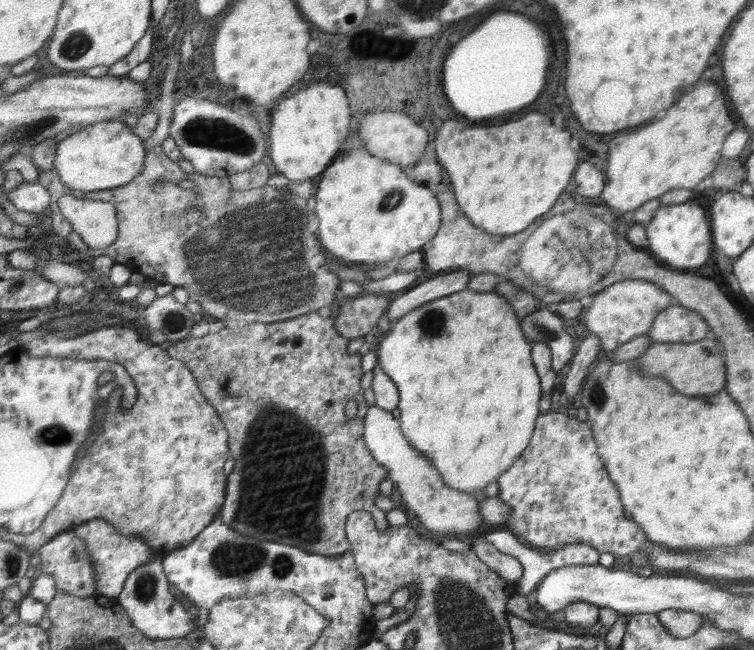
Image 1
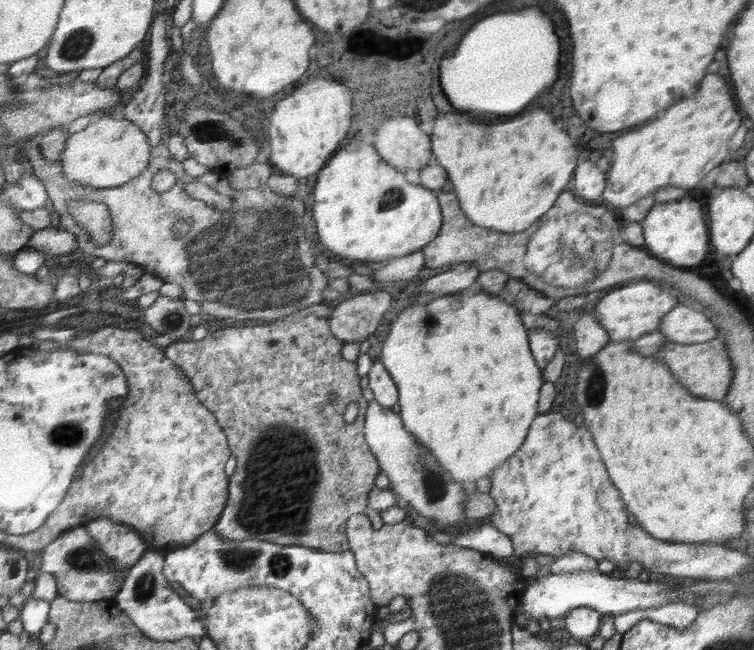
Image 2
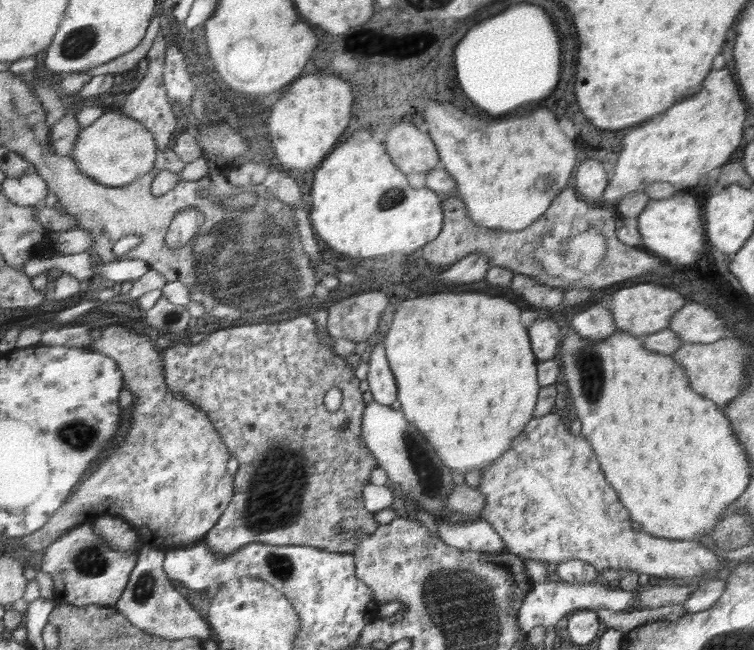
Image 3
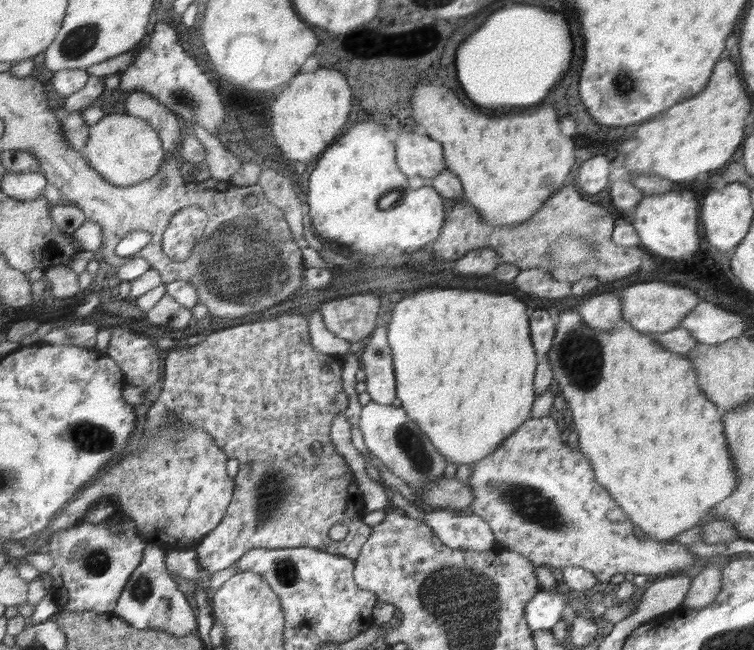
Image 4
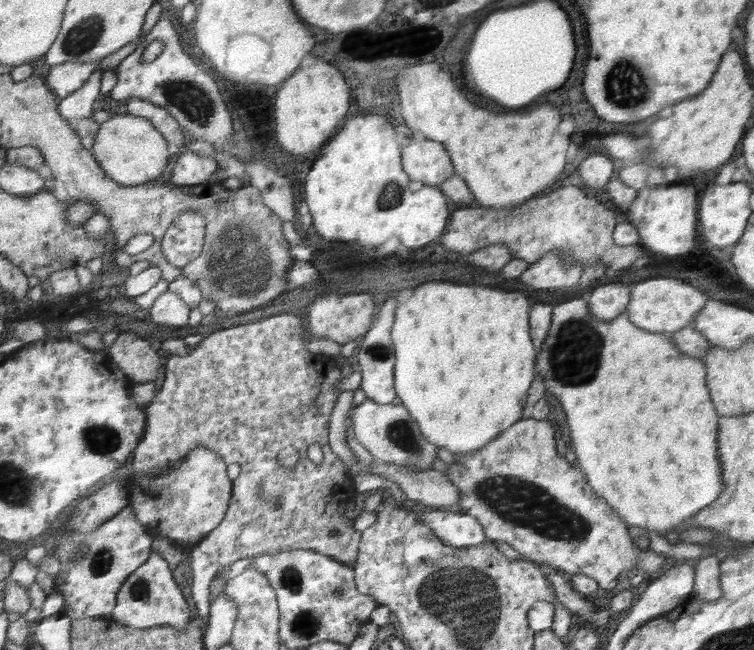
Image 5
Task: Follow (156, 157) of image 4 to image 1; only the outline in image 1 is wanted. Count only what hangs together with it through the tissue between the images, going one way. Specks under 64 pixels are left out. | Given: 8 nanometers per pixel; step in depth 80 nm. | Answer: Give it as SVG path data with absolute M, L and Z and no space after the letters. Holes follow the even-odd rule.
M108 120L82 128L59 143L56 170L62 180L75 191L92 192L124 187L144 170L148 152L141 137L122 122Z

